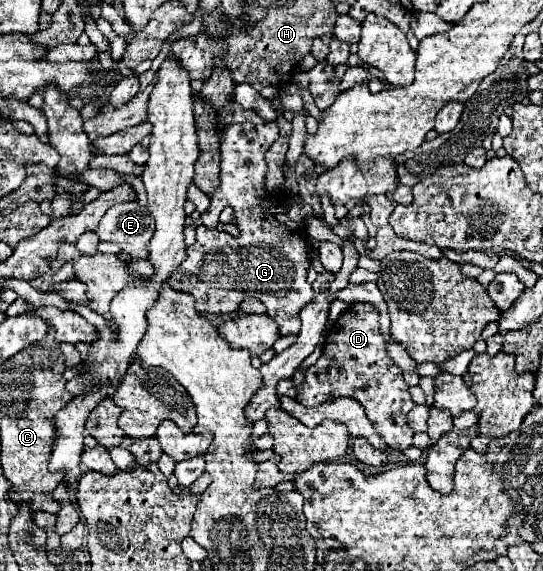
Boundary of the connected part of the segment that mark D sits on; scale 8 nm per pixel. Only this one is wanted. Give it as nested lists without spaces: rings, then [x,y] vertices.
[[[370,303],[350,305],[340,315],[326,337],[322,357],[306,371],[306,377],[296,393],[298,403],[306,407],[320,405],[334,397],[356,399],[390,449],[404,451],[412,445],[414,431],[406,423],[406,415],[414,403],[408,393],[408,383],[402,379],[400,367],[386,353],[384,337],[378,329],[378,309]]]

